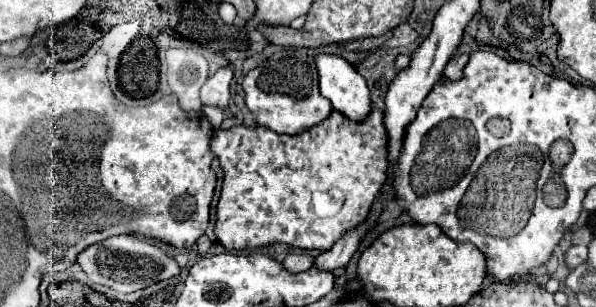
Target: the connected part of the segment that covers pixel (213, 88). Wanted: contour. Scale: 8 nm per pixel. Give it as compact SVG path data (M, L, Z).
M223 67L213 77L207 79L207 83L201 87L203 105L217 105L221 109L227 107L227 101L231 97L231 93L229 93L231 75L233 75L231 67Z

